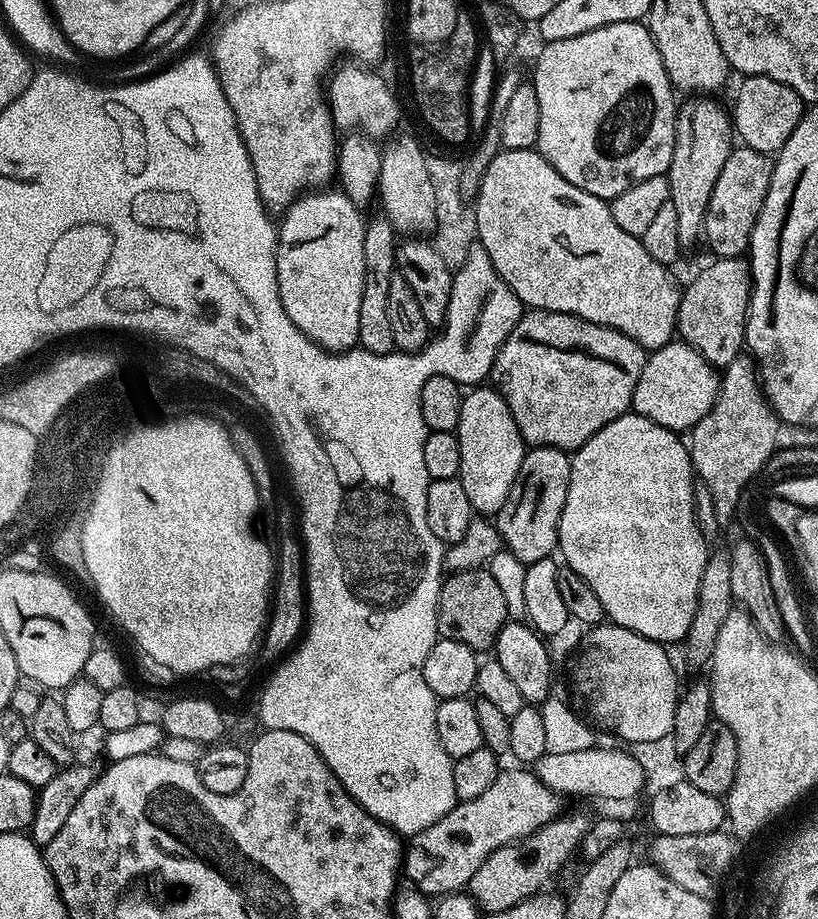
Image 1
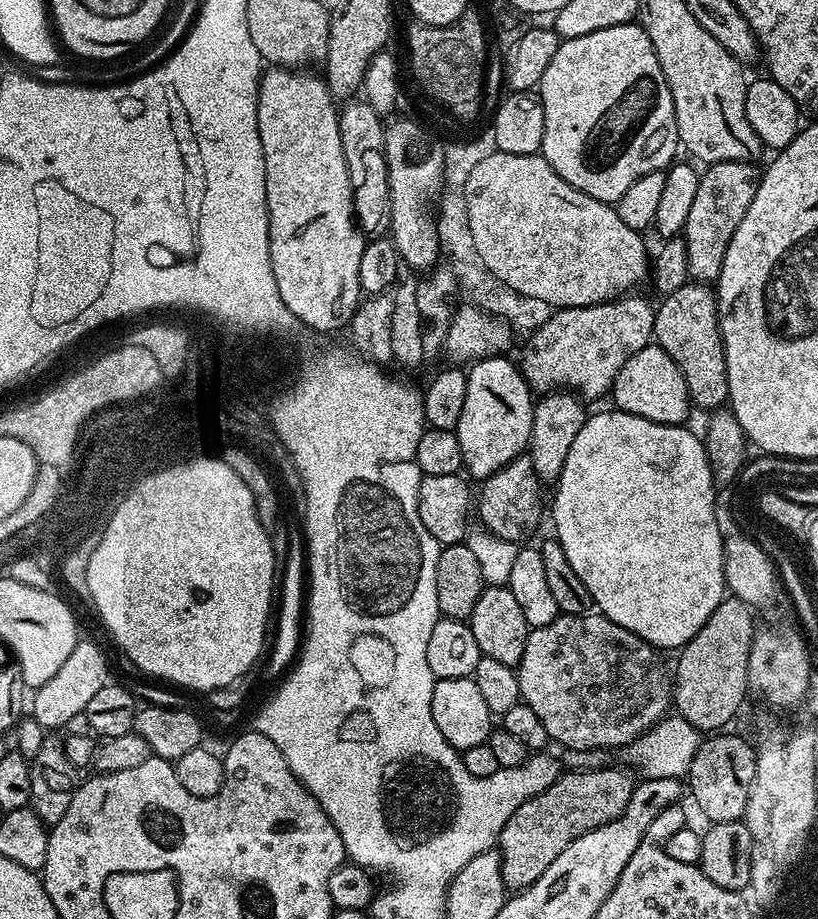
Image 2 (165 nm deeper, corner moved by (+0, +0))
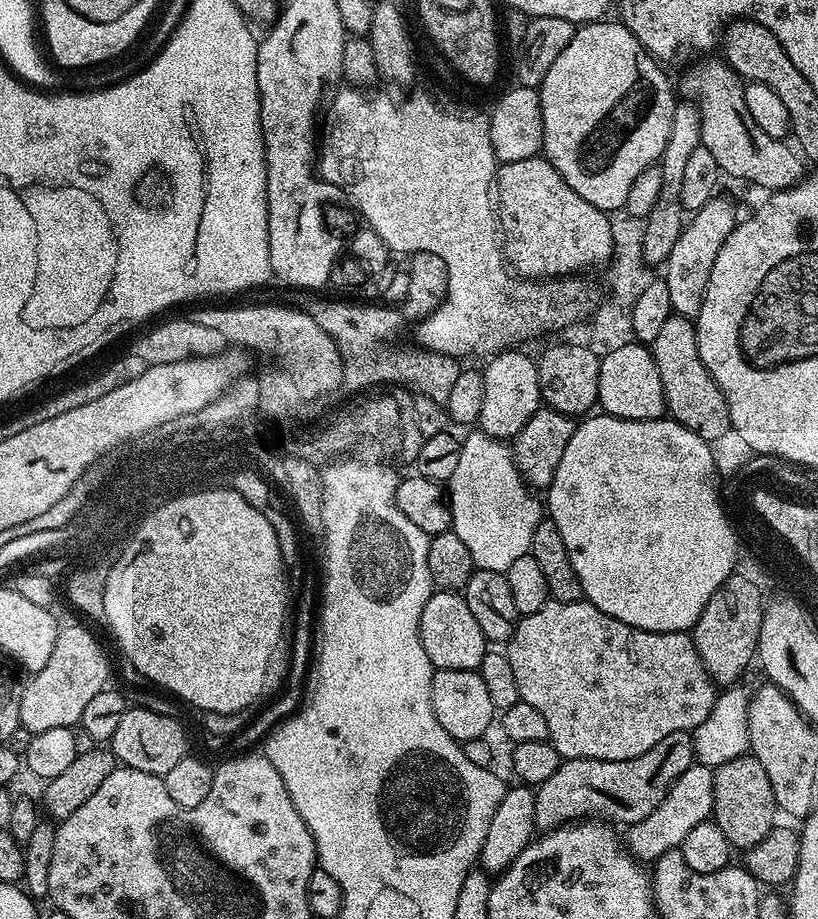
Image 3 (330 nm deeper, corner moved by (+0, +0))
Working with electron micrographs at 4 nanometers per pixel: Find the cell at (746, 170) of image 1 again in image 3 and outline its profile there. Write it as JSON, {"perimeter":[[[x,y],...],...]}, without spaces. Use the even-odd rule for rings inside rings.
{"perimeter":[[[723,194],[712,196],[706,206],[687,217],[682,234],[678,234],[678,242],[674,242],[674,250],[670,250],[662,265],[662,279],[670,290],[670,302],[675,315],[695,318],[702,310],[706,286],[710,282],[710,270],[714,270],[714,258],[718,258],[722,242],[730,238],[737,223],[736,208]]]}

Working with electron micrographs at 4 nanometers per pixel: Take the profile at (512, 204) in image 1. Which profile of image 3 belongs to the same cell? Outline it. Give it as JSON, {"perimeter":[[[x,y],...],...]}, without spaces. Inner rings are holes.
{"perimeter":[[[543,155],[522,162],[500,164],[494,181],[494,200],[498,205],[498,228],[502,233],[502,251],[513,273],[524,278],[559,278],[583,273],[595,264],[607,265],[612,259],[612,236],[609,213],[578,198]]]}

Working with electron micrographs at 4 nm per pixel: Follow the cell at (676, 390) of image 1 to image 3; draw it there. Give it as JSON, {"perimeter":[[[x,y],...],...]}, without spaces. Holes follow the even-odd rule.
{"perimeter":[[[633,342],[600,357],[598,404],[607,415],[617,416],[623,420],[665,419],[666,398],[651,347]]]}

